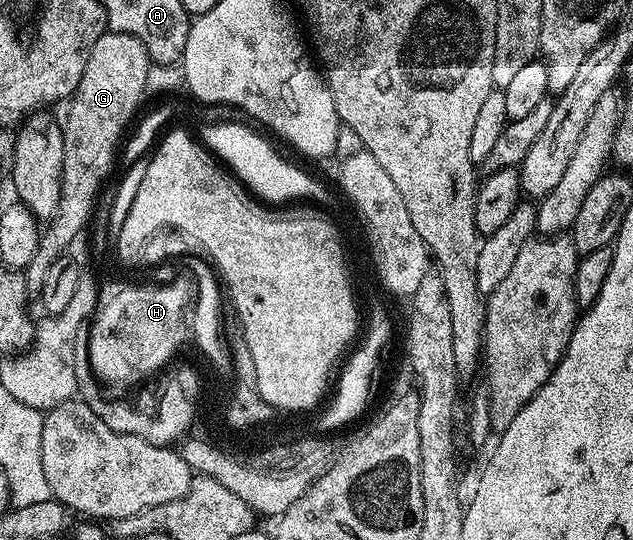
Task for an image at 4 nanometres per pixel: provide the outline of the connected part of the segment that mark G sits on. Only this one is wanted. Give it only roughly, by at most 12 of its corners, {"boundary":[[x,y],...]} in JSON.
{"boundary":[[96,39],[62,125],[60,201],[24,270],[87,228],[114,152],[147,96],[144,43]]}

